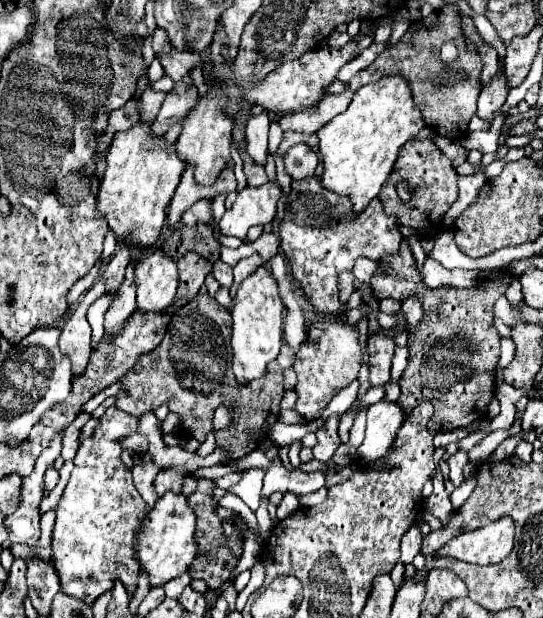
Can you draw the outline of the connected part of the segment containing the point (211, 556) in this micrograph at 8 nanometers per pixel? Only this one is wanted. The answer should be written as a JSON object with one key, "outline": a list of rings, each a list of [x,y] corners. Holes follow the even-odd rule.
{"outline":[[[199,478],[197,490],[189,496],[189,504],[197,514],[197,544],[199,544],[199,554],[195,558],[195,562],[191,564],[189,576],[191,578],[203,578],[211,590],[219,590],[223,588],[223,584],[229,580],[231,572],[235,570],[235,566],[239,564],[239,558],[235,558],[227,548],[227,538],[223,538],[223,524],[225,520],[215,512],[219,508],[219,498],[211,496],[213,490],[217,488],[217,484],[209,478]],[[207,500],[213,500],[213,504],[207,504]]]}

